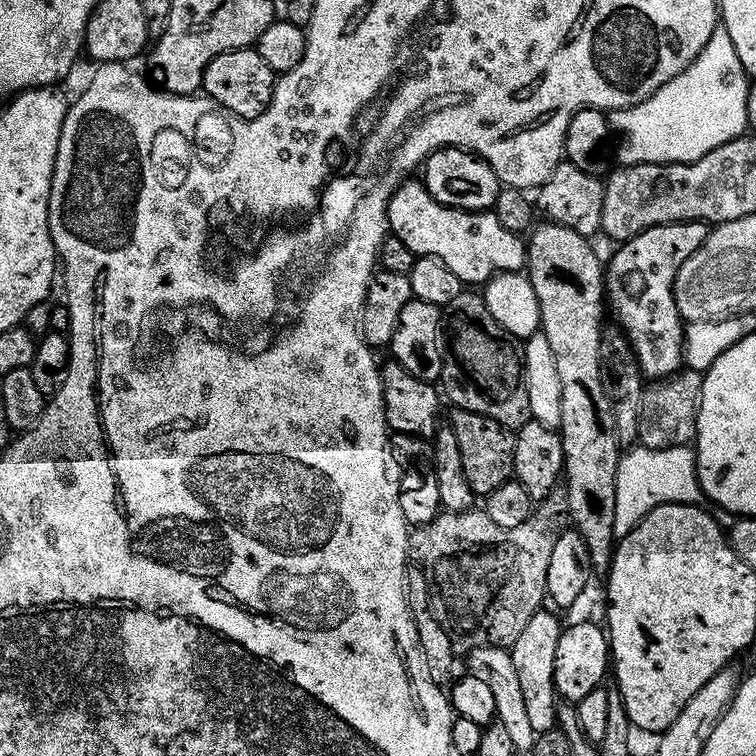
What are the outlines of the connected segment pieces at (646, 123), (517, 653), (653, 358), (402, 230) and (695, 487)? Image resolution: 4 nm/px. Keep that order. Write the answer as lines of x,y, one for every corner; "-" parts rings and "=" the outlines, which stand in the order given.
717,26
714,34
710,34
710,42
706,42
698,58
694,58
694,62
690,62
682,74
670,78
670,82
666,82
666,86
659,88
650,98
629,108
617,108
611,113
611,131
621,136
619,163
689,164
710,150
745,135
748,128
746,94
749,87
750,77
738,58
738,50
734,50
734,42
730,42
730,34
723,26
=
541,610
526,622
522,634
518,634
518,642
511,646
514,671
518,674
518,683
522,689
522,699
526,706
526,714
530,726
536,733
545,732
558,724
558,697
554,686
554,650
558,650
558,638
562,631
562,623
555,616
555,611
=
687,220
673,224
659,224
653,228
644,228
636,236
623,241
620,248
606,264
606,300
610,312
616,315
621,324
622,335
632,347
632,352
640,364
641,373
648,378
667,378
681,371
684,358
684,326
680,311
674,298
674,282
678,278
678,270
682,270
682,262
690,258
706,242
710,228
703,220
=
409,178
396,189
388,203
388,226
417,256
442,258
465,285
480,286
497,272
519,272
526,264
526,244
517,233
498,222
495,211
464,212
448,208
429,194
419,179
=
632,446
620,457
616,471
614,494
614,532
619,538
630,530
647,512
663,504
695,504
702,500
700,483
696,477
696,453
691,447
650,450

